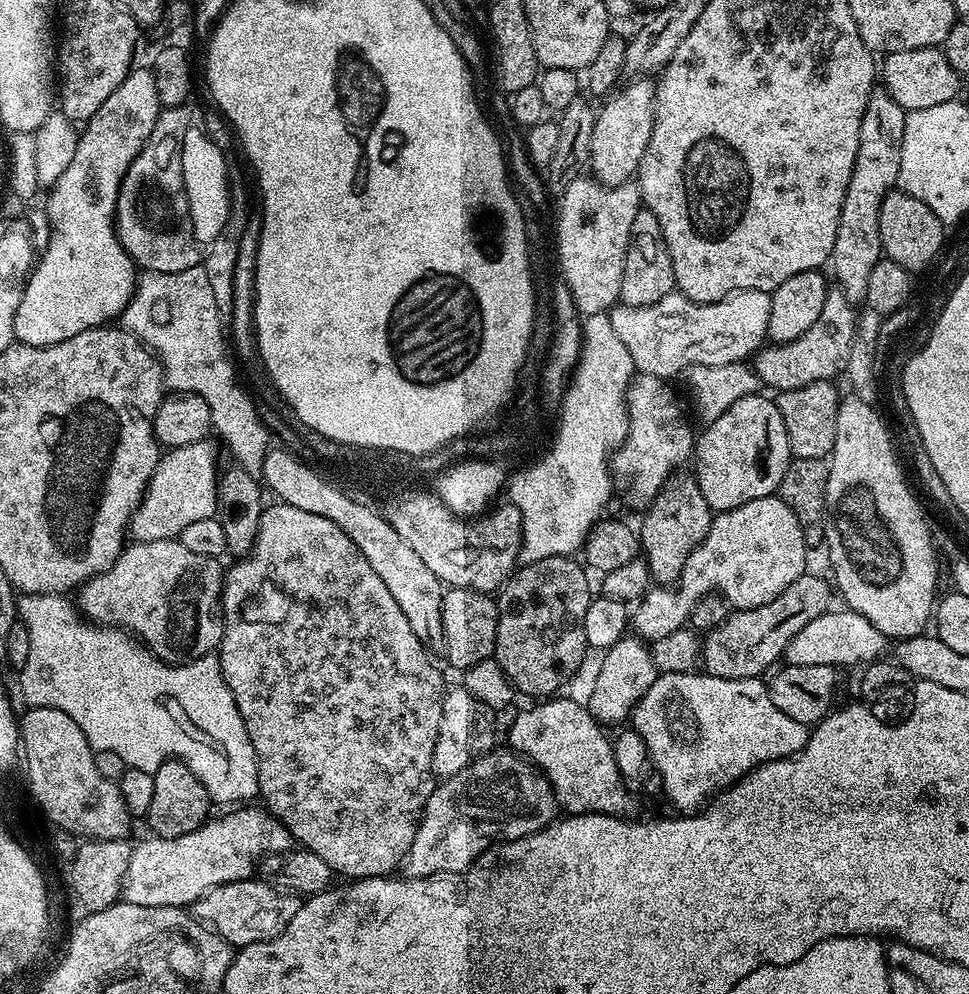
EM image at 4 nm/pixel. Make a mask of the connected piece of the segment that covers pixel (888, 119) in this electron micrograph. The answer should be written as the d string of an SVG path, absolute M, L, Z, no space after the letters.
M883 90L873 91L866 102L866 114L862 114L862 130L858 134L858 158L854 158L854 170L850 174L850 186L846 190L846 198L842 202L842 214L838 218L838 234L834 238L834 250L832 251L832 259L830 261L830 269L836 275L835 283L840 291L846 294L846 298L853 302L866 301L866 282L870 282L870 270L874 270L874 266L882 258L882 249L880 246L880 211L882 210L882 202L888 197L889 192L897 187L900 178L900 167L902 166L902 130L904 129L904 117L906 113L902 106L898 106L898 102L894 102L894 98L890 98L890 94Z

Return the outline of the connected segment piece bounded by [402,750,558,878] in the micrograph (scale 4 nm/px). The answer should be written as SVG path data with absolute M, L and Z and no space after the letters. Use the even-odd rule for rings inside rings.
M511 750L496 751L485 752L432 791L414 842L404 857L405 877L464 872L497 842L537 835L557 819L556 793L544 775L523 755Z

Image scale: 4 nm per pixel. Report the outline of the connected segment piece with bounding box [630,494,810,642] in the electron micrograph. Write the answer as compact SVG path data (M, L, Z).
M779 495L758 498L754 502L746 502L746 506L738 506L729 512L719 513L713 519L710 530L704 541L690 554L680 579L675 586L652 586L635 601L630 612L630 628L637 637L646 642L664 638L674 630L685 627L689 623L697 601L708 593L719 593L733 609L753 608L769 604L790 582L805 575L810 549L804 542L804 535L798 526L798 518L794 518L794 510L786 506Z

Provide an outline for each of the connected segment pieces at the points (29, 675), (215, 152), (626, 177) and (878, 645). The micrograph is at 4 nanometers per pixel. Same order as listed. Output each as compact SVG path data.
M60 594L21 595L18 600L18 620L19 623L26 626L26 630L30 634L30 654L26 658L24 665L19 669L20 692L24 695L25 705L34 708L57 708L62 710L62 714L70 714L70 718L74 718L74 722L78 722L82 734L86 734L88 743L92 745L95 751L114 750L114 754L118 754L118 758L122 758L127 767L146 770L155 774L164 765L165 760L175 758L184 761L185 764L190 766L190 770L194 770L194 774L200 779L202 786L215 803L217 800L220 804L236 806L241 802L251 801L248 799L251 796L255 797L259 793L256 751L250 742L250 734L246 734L244 719L242 714L238 714L236 700L226 686L219 659L215 655L209 654L199 658L192 658L187 662L177 664L159 660L135 635L129 634L119 626L101 626L95 622L89 622L77 611L71 599Z
M190 126L181 135L184 191L187 194L189 220L197 243L208 246L222 231L230 210L228 158L221 148L200 129Z
M636 78L633 84L621 87L615 94L609 95L599 105L594 122L594 134L590 138L590 172L595 179L606 185L627 184L639 173L640 159L646 154L646 146L650 142L650 134L654 126L654 110L656 109L656 84L648 78Z
M829 610L823 612L818 618L814 618L814 622L806 622L806 626L802 626L802 630L798 630L798 634L794 634L794 638L788 644L787 663L798 666L818 666L819 664L864 666L881 659L885 655L886 637L869 620L862 618L862 614L851 610L843 611Z

